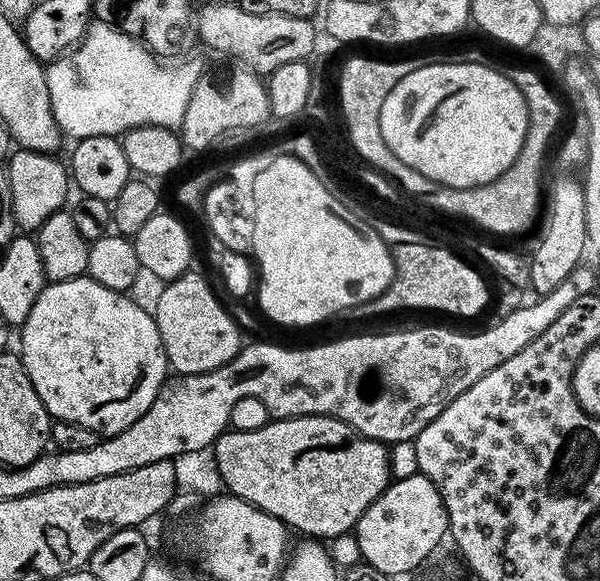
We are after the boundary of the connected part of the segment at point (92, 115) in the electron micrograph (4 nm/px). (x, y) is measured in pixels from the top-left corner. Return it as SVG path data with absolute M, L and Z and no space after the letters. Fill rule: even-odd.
M91 24L73 49L45 66L48 95L52 99L52 111L59 129L67 138L73 139L92 135L118 137L142 126L177 130L184 119L184 111L188 111L192 81L166 65L169 64L159 60L141 41L120 32L113 24Z

